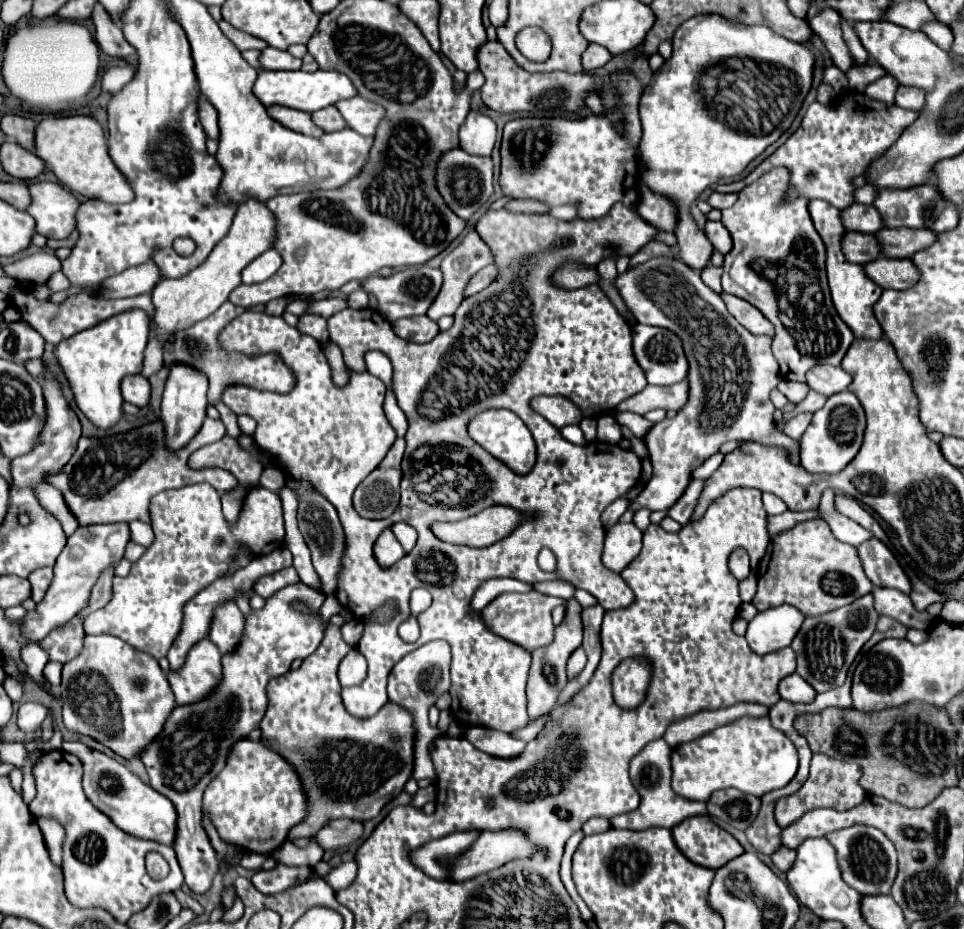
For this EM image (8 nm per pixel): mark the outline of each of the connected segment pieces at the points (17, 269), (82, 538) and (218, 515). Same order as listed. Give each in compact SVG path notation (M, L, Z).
M38 252L32 256L26 256L20 260L18 266L2 266L10 278L18 280L34 280L38 284L44 284L50 276L50 272L60 270L60 260L54 254Z
M94 524L94 526L78 526L76 532L68 538L62 554L58 556L56 564L54 564L54 578L52 584L46 592L46 596L42 598L42 602L36 604L34 610L26 612L26 616L20 622L20 632L26 640L24 648L22 648L22 662L28 668L28 676L52 698L58 700L58 694L52 690L52 686L48 684L48 680L42 680L42 670L48 662L48 654L36 644L38 640L42 640L44 636L48 636L48 632L52 632L52 628L60 628L64 624L68 624L68 620L72 620L74 616L78 616L84 608L88 608L88 600L90 600L90 590L94 586L94 582L98 580L100 572L108 566L112 566L114 562L120 562L124 548L130 540L130 528L128 524Z
M192 484L192 486L184 486L180 490L168 490L168 492L156 494L150 504L150 520L152 520L150 524L154 530L154 542L146 548L142 558L132 564L126 578L114 580L112 600L104 608L86 616L84 630L86 630L86 634L112 634L112 636L128 642L132 648L152 654L158 660L158 658L166 656L168 648L172 646L174 638L180 632L182 604L186 604L192 596L196 596L202 588L212 584L216 578L226 574L228 562L230 562L236 546L246 544L256 556L268 554L282 546L285 528L280 498L262 486L252 488L250 494L247 494L234 526L226 524L222 510L220 510L220 500L216 498L216 490L210 484Z

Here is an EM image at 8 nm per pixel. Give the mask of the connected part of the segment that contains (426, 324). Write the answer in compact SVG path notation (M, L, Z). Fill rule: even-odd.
M414 316L414 318L402 318L392 322L394 332L400 338L412 340L412 342L428 342L438 334L438 324L430 320L428 316Z

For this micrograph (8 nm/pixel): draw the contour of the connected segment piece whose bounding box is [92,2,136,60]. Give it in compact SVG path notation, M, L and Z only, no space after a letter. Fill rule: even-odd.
M96 2L92 20L96 26L96 42L106 54L118 56L124 60L132 60L136 56L136 50L132 50L132 44L124 40L122 28L112 20L112 16L104 12L104 8L100 8L100 2Z

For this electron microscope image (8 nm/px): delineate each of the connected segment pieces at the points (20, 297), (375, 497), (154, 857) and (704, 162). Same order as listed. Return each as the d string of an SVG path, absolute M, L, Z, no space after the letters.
M12 288L12 292L8 294L10 300L14 300L14 306L20 310L22 318L32 324L42 336L46 342L50 344L58 344L60 340L66 340L70 338L72 334L78 334L86 328L92 328L96 326L98 322L110 318L112 314L120 314L128 308L142 308L146 310L150 316L154 314L154 308L152 308L152 302L150 302L150 296L148 294L142 294L142 296L134 296L134 298L122 298L122 300L100 300L96 296L90 296L90 294L78 294L78 296L70 296L64 304L52 304L52 302L42 302L38 298L32 296L32 292L28 290L20 290L20 288Z
M396 438L394 446L390 448L390 452L382 460L382 464L378 464L378 468L374 472L370 472L360 482L358 490L354 492L354 510L360 516L364 516L364 518L380 518L380 504L398 504L400 502L401 462L402 456L404 456L404 448L406 448L406 440Z
M148 852L148 856L146 856L146 870L148 870L150 878L154 878L154 880L166 878L168 872L170 872L168 862L158 852Z
M700 14L680 24L674 32L672 56L654 72L652 82L644 88L640 98L640 120L644 130L640 156L644 164L644 184L676 204L678 224L674 234L678 240L678 256L690 268L702 270L714 250L690 214L690 206L708 186L742 174L756 156L790 128L810 90L812 68L814 54L808 48L774 34L766 26L744 26L716 14Z

